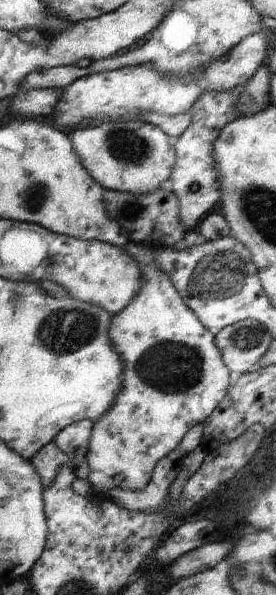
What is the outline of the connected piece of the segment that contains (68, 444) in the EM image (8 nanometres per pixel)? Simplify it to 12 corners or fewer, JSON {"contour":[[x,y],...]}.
{"contour":[[93,422],[66,426],[54,443],[73,467],[85,462]]}

